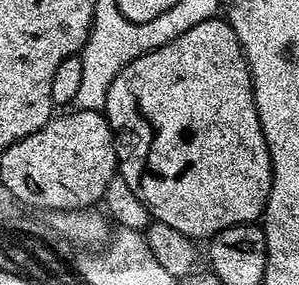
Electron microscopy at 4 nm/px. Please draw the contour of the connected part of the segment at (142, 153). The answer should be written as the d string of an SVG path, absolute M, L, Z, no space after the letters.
M219 16L206 19L202 23L190 27L190 31L182 31L182 35L178 35L178 39L131 61L120 72L118 79L114 79L114 83L110 83L110 91L106 95L106 103L102 112L108 118L108 125L112 128L112 138L116 140L118 176L128 184L130 191L134 191L134 195L138 195L140 202L148 208L149 214L155 220L174 227L182 235L190 238L211 239L214 234L226 227L250 225L263 218L272 186L272 160L266 143L266 135L262 135L262 123L258 119L256 100L252 90L252 72L238 35L234 35L227 20L221 19Z

